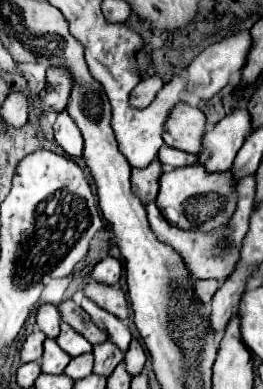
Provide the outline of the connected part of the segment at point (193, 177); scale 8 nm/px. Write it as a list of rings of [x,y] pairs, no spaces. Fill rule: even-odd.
[[[162,147],[158,151],[158,161],[166,167],[178,167],[178,169],[172,169],[172,171],[160,175],[160,181],[158,181],[160,189],[158,189],[158,197],[156,197],[158,209],[172,225],[208,233],[214,227],[228,223],[230,215],[234,213],[234,199],[236,199],[230,171],[208,175],[208,171],[202,169],[202,165],[194,165],[198,161],[196,155],[174,149],[174,147]]]

